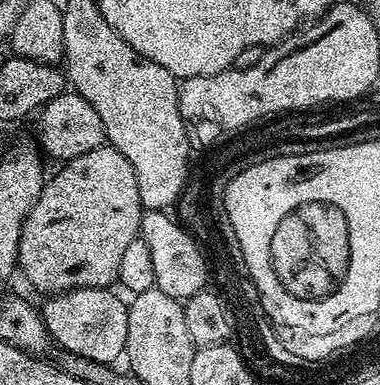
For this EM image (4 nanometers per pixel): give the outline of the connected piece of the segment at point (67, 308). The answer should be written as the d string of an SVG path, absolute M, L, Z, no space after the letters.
M75 288L69 292L57 292L49 295L44 305L39 305L39 314L44 320L45 330L53 341L57 340L65 348L67 355L81 356L94 362L115 365L116 359L125 355L126 322L128 321L128 304L115 296L112 288Z

